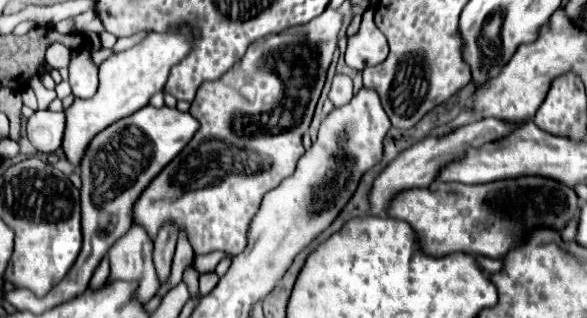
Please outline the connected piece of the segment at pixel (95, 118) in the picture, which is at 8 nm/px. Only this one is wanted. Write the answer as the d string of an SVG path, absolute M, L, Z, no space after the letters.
M188 23L180 27L170 27L164 33L150 31L144 41L140 41L128 51L108 57L100 65L98 93L90 99L76 99L72 107L66 109L66 133L62 149L66 159L74 165L74 169L80 167L80 159L84 159L84 151L92 141L92 135L98 135L100 131L104 131L104 127L110 127L122 117L132 115L136 109L142 109L144 105L148 105L154 93L164 89L168 71L172 69L174 63L180 63L184 57L190 55L194 41L196 41L196 29Z

